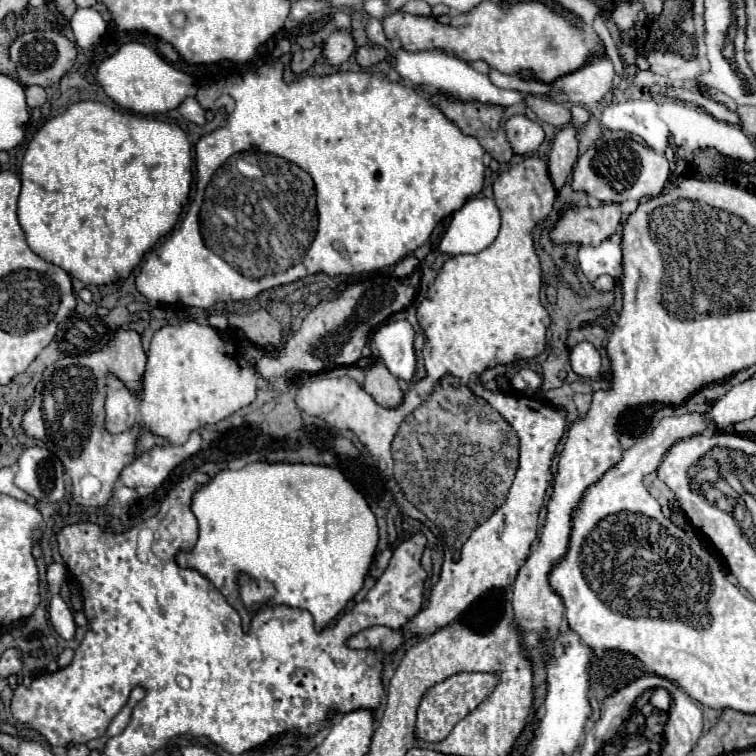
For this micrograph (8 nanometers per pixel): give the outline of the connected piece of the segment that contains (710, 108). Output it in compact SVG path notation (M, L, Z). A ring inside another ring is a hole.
M692 95L694 99L692 101L696 101L696 103L700 103L712 117L716 117L718 121L726 121L726 123L738 123L738 115L736 113L732 113L732 111L728 111L724 105L720 105L720 103L714 103L714 101L710 101L710 99L706 99L706 97L702 97L702 95Z

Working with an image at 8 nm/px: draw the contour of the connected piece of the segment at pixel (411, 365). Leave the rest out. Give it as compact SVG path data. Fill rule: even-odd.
M388 321L374 333L374 343L380 351L382 363L388 367L388 371L404 379L406 383L412 383L416 377L416 353L414 353L414 329L408 321Z

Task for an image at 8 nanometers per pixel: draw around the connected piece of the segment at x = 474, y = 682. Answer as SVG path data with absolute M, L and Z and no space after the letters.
M456 673L446 681L436 683L432 689L424 693L420 701L414 735L428 743L442 741L460 719L464 719L470 711L474 711L480 705L480 701L484 701L488 693L492 693L492 689L496 687L496 681L498 681L496 673Z

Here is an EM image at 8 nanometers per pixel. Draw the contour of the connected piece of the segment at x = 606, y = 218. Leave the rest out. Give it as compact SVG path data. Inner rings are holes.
M618 203L568 209L550 235L556 243L598 245L616 233L620 221L622 221L622 211Z

